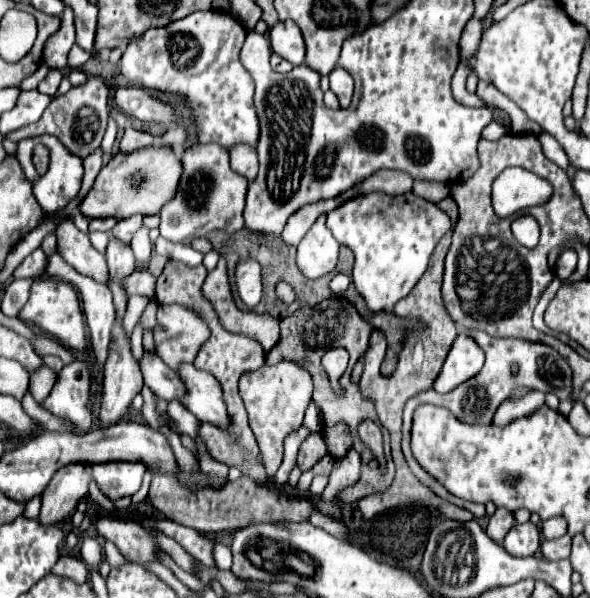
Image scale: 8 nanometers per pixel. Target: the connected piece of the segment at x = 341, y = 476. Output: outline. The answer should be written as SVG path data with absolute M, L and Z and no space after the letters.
M353 448L347 452L343 458L337 458L335 464L333 464L333 472L331 472L331 478L326 488L321 494L321 502L319 502L319 508L323 508L323 512L327 512L328 516L334 518L343 518L342 512L338 505L333 503L333 498L345 490L345 488L351 488L359 476L361 465L361 457L359 453Z

